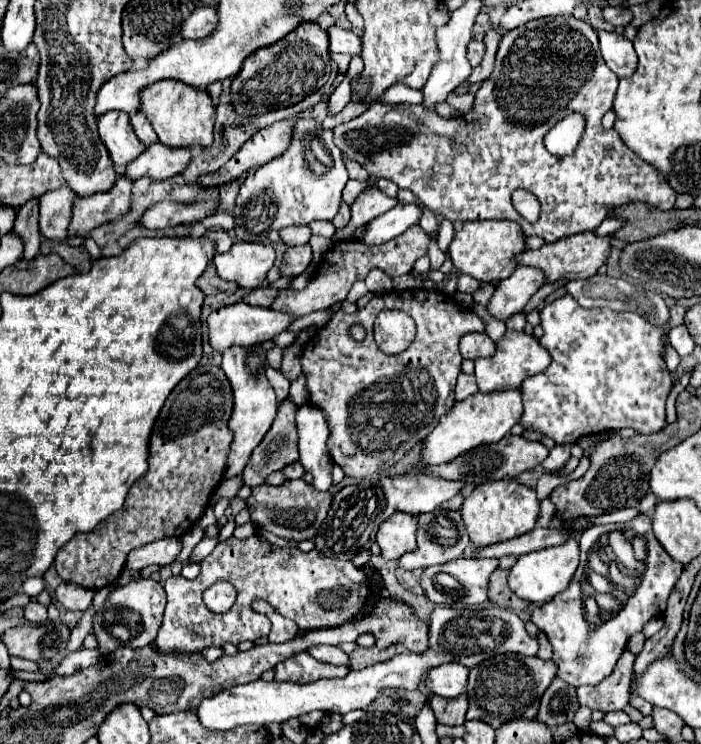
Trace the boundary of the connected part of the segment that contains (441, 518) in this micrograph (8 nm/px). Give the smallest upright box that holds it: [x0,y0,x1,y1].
[398,511,470,571]

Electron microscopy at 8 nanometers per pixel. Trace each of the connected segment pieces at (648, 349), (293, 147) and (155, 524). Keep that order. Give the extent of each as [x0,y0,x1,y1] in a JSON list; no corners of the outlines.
[[522,295,672,443],[234,117,348,243],[54,365,234,591]]

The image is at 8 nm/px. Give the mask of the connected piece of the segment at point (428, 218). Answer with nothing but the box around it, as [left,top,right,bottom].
[420,209,438,235]

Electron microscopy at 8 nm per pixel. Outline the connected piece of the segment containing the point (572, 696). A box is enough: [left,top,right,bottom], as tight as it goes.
[536,677,580,727]

